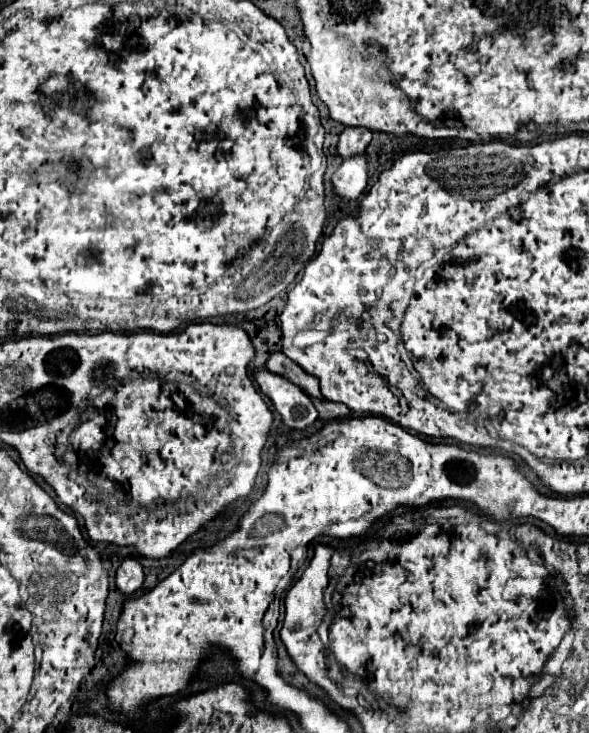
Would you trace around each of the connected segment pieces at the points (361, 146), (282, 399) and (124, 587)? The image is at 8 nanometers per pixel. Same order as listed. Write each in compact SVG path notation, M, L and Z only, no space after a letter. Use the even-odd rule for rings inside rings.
M346 127L340 135L340 143L338 143L338 153L346 159L358 153L364 153L364 149L368 147L372 139L372 131L366 131L362 127Z
M266 367L254 369L254 379L272 399L276 411L288 427L304 429L318 419L318 411L314 409L310 397L298 385L290 383L290 379L282 379L282 375L274 375Z
M126 557L116 571L116 587L122 593L130 595L130 593L134 593L136 589L142 587L144 577L146 577L144 567L138 563L138 559L136 557Z

